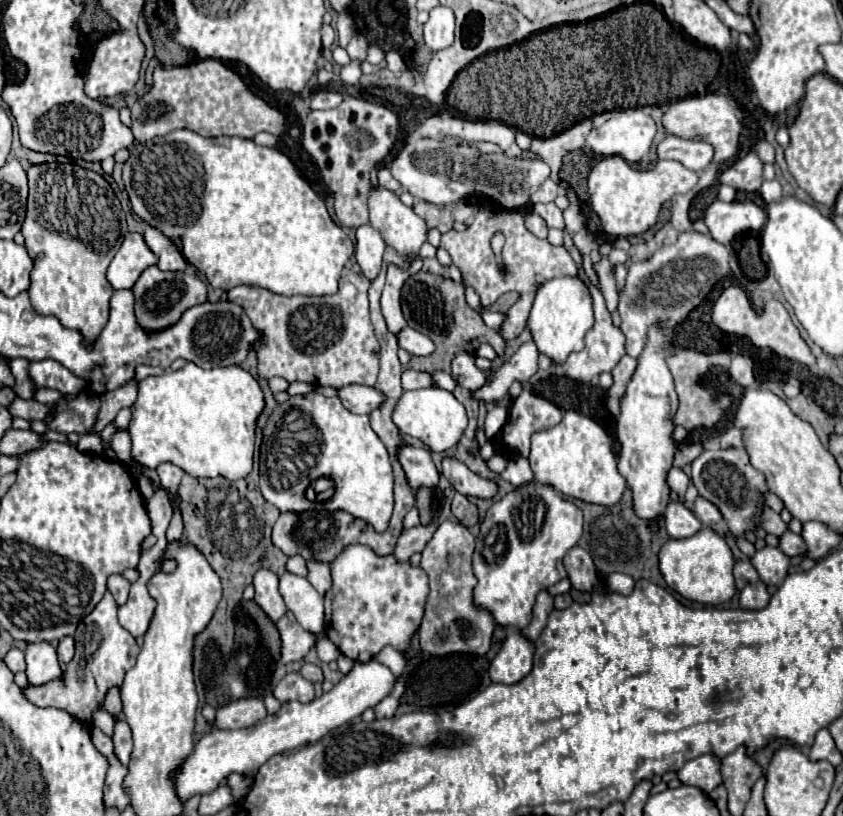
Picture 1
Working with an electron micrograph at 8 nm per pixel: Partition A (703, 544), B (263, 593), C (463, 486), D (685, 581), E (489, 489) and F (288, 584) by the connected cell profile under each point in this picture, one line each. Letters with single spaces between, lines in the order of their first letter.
A D
B
C E
F

